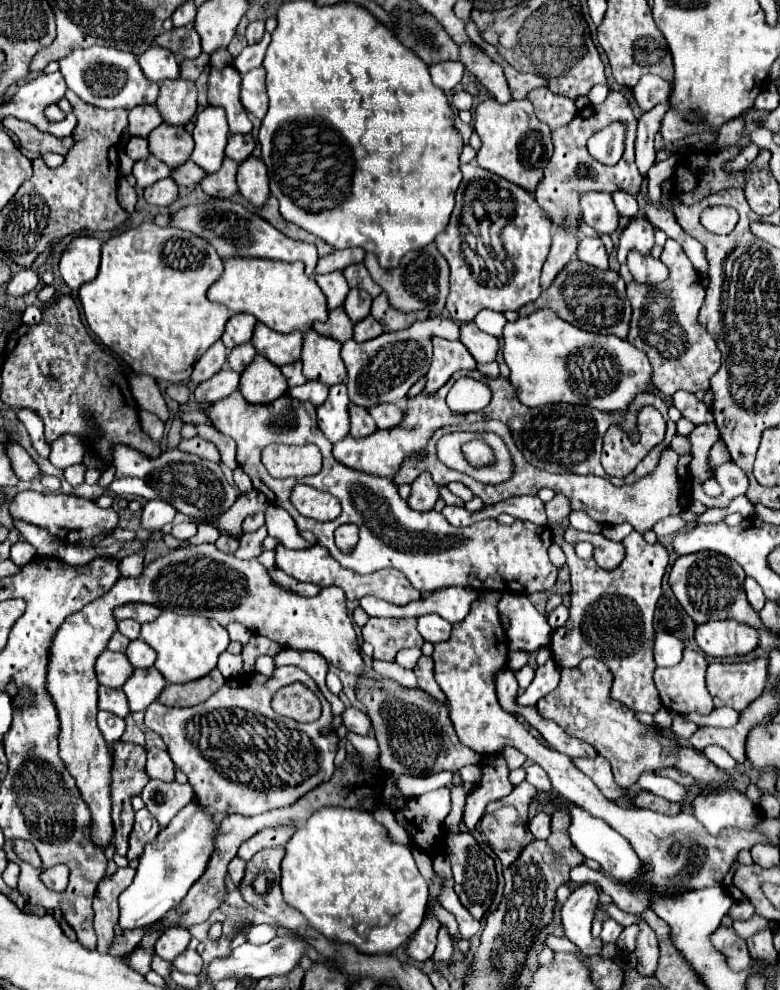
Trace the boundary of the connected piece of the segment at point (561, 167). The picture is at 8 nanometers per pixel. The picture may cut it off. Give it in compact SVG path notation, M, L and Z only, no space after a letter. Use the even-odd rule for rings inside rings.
M611 91L609 97L599 103L599 105L587 105L585 109L581 109L577 113L577 117L565 125L565 129L557 129L557 133L553 133L553 145L555 145L555 153L545 169L545 177L543 181L537 185L535 197L539 207L547 213L547 217L551 219L551 223L559 229L569 229L571 233L579 233L579 219L581 219L581 193L589 193L589 191L605 191L605 193L615 193L615 191L627 191L633 197L639 195L639 187L643 183L643 175L639 173L637 165L635 165L635 127L637 127L637 117L633 115L627 99L617 93ZM615 121L623 121L627 125L625 131L625 151L623 157L619 159L617 165L603 165L597 163L589 151L587 151L587 139L591 135L595 135L597 131L601 131L603 127L615 123Z

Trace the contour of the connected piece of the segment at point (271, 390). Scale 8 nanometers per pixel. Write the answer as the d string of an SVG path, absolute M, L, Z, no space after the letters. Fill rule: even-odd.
M257 355L249 369L241 373L239 391L253 405L267 405L287 391L287 381L277 365Z

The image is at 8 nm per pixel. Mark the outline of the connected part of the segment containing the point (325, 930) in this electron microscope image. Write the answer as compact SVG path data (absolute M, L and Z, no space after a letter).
M321 807L287 841L281 863L281 889L285 901L307 917L309 927L333 943L351 943L365 955L395 953L423 923L429 895L411 851L391 843L371 813L343 807Z

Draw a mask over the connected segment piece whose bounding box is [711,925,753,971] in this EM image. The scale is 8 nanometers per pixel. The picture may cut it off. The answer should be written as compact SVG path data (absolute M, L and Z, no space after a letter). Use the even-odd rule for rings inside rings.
M719 925L719 929L711 935L711 943L717 951L725 955L725 961L733 971L745 971L751 967L753 959L749 955L747 943L735 933L733 927Z

